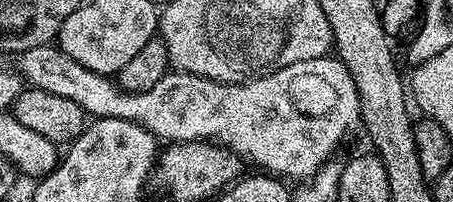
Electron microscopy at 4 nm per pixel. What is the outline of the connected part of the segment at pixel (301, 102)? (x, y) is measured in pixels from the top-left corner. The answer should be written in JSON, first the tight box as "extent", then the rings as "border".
{"extent":[17,44,361,180],"border":[[[55,44],[29,48],[22,51],[18,55],[18,58],[17,69],[23,75],[28,87],[36,90],[44,90],[45,92],[53,92],[53,96],[65,96],[65,100],[73,100],[73,104],[77,104],[83,109],[84,115],[90,116],[92,119],[120,118],[121,120],[136,122],[137,124],[141,124],[149,133],[155,135],[156,139],[163,141],[164,138],[164,143],[167,144],[174,144],[176,142],[213,142],[223,146],[227,150],[233,151],[238,158],[243,159],[244,163],[251,165],[252,162],[255,168],[258,168],[260,171],[266,172],[271,176],[282,176],[284,179],[303,178],[299,180],[309,180],[312,178],[326,162],[332,161],[334,154],[331,153],[346,140],[347,133],[354,126],[358,127],[361,122],[359,117],[359,93],[357,92],[355,77],[351,75],[349,68],[345,68],[345,64],[338,56],[324,56],[322,58],[314,58],[313,60],[301,60],[297,64],[289,64],[277,72],[266,74],[260,78],[254,78],[248,82],[215,82],[211,78],[197,76],[196,74],[169,72],[164,78],[157,80],[157,84],[153,84],[153,88],[149,88],[145,92],[133,92],[132,90],[122,89],[114,77],[98,74],[97,72],[89,72],[89,68],[84,68],[81,64],[77,64],[77,60],[73,60],[73,56],[69,56]]]}

